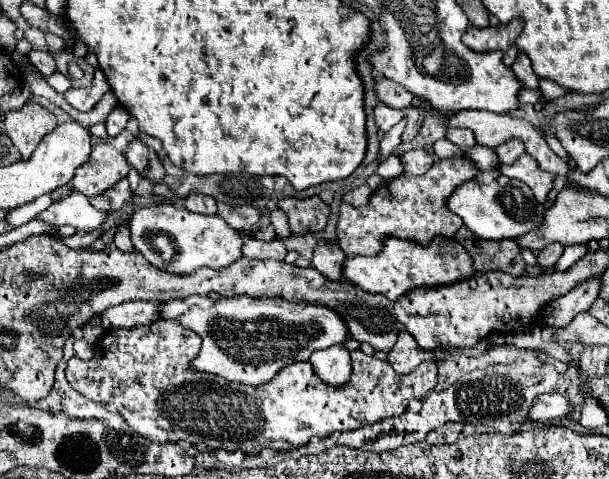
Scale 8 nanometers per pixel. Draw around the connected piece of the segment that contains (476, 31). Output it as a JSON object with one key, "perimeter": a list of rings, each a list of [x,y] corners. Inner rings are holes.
{"perimeter":[[[513,18],[509,24],[503,26],[487,26],[487,28],[475,28],[473,24],[467,28],[463,36],[463,44],[475,52],[491,52],[491,50],[501,50],[503,62],[511,66],[517,56],[517,44],[515,38],[523,30],[523,20]]]}

